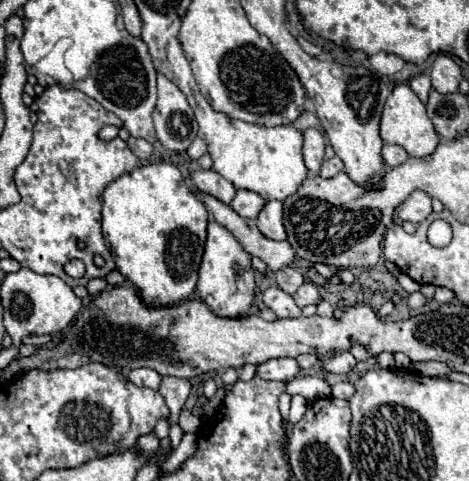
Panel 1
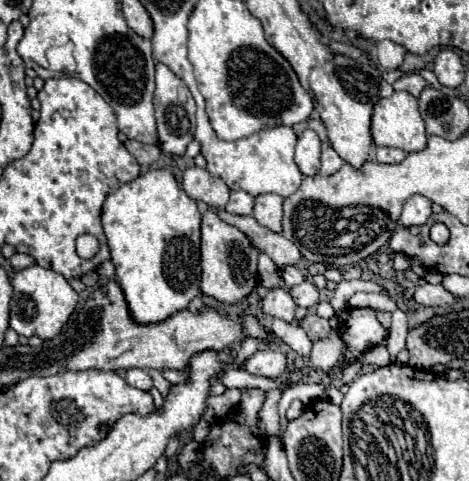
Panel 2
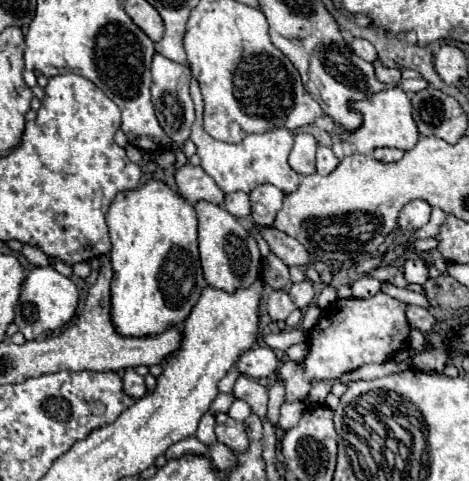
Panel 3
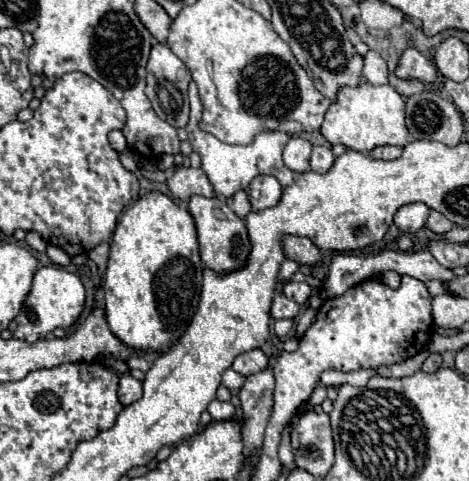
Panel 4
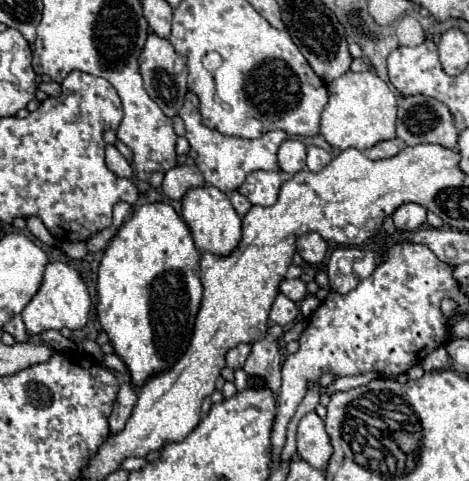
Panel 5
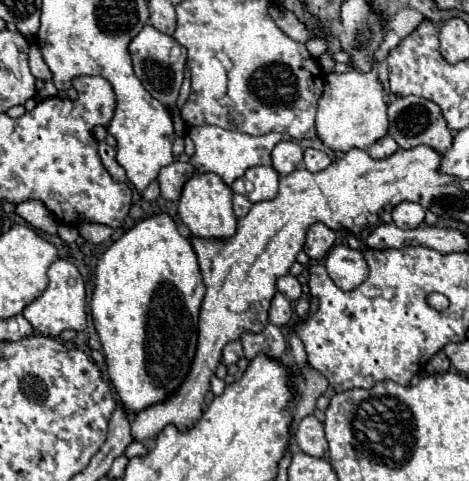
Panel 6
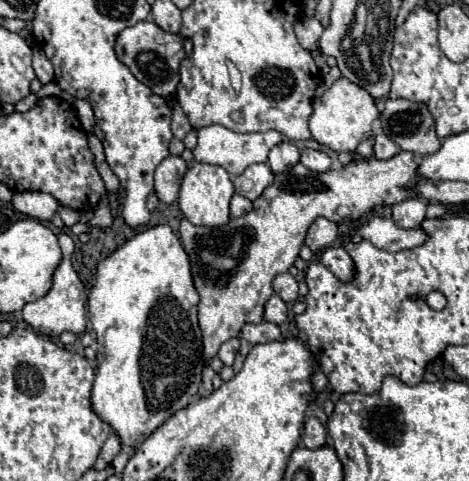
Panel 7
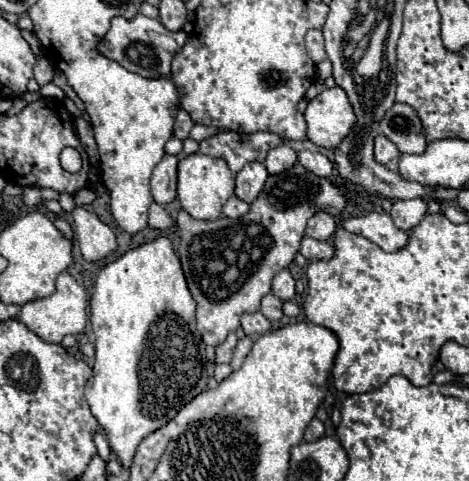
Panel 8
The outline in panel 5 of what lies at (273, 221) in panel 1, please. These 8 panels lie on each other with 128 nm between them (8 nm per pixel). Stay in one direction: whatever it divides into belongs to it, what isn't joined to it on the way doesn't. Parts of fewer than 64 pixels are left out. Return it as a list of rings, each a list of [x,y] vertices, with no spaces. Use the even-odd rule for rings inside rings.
[[[252,172],[238,189],[252,204],[272,206],[278,200],[282,176],[278,172]]]

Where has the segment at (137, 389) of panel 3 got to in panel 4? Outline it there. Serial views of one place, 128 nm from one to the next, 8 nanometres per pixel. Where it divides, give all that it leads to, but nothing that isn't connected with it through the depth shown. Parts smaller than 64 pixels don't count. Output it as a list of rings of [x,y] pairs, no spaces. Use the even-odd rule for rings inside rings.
[[[124,374],[120,378],[120,386],[118,386],[118,398],[124,406],[136,402],[142,398],[142,382],[138,382],[136,378],[132,378],[130,374]]]

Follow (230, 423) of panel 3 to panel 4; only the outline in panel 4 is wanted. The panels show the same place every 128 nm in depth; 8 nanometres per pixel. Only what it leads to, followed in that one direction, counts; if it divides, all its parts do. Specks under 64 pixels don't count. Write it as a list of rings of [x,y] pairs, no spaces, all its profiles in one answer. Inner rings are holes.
[[[212,400],[210,406],[208,406],[208,412],[210,412],[210,416],[212,416],[214,422],[220,422],[220,420],[236,420],[236,412],[234,412],[234,406],[230,402]]]

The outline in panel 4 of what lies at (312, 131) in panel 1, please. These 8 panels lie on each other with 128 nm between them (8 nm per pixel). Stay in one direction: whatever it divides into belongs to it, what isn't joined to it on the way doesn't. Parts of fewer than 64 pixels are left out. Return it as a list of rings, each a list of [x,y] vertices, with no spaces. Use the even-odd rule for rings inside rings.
[[[292,136],[290,142],[284,148],[284,164],[292,170],[292,172],[308,172],[310,170],[310,154],[312,154],[312,144],[302,138],[302,136]]]

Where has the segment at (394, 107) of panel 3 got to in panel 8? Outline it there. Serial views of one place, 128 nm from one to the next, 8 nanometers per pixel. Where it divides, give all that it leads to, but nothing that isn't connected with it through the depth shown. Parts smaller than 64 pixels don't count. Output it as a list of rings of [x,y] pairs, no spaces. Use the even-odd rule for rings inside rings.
[[[340,86],[326,88],[310,100],[304,118],[308,122],[308,140],[322,148],[338,148],[356,124],[356,114]]]

